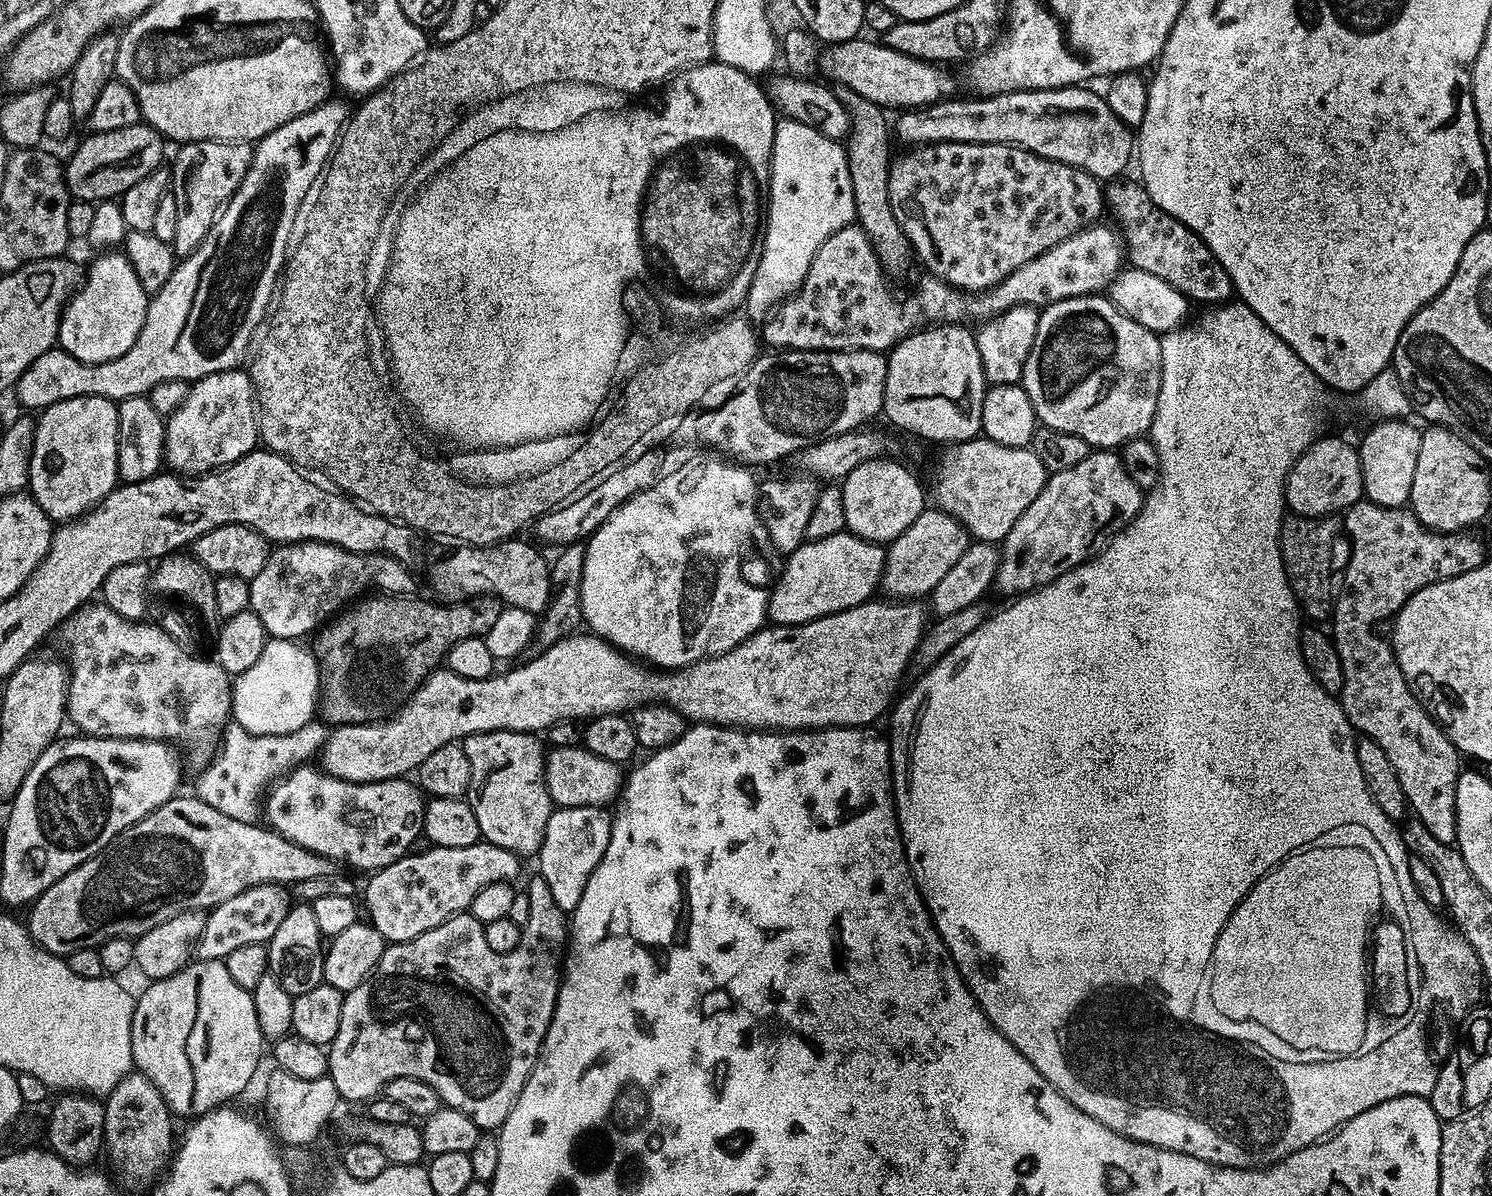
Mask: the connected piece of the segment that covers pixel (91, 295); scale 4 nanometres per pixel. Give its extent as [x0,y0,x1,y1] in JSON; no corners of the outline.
[59,250,150,364]

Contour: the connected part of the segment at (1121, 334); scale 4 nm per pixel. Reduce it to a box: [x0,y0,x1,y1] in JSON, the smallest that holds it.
[1022,295,1162,450]

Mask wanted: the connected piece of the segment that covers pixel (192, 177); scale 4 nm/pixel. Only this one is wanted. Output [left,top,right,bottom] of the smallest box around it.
[170,140,254,258]

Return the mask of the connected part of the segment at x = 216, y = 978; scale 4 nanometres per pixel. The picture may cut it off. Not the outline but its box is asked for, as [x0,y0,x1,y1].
[132,958,266,1118]

